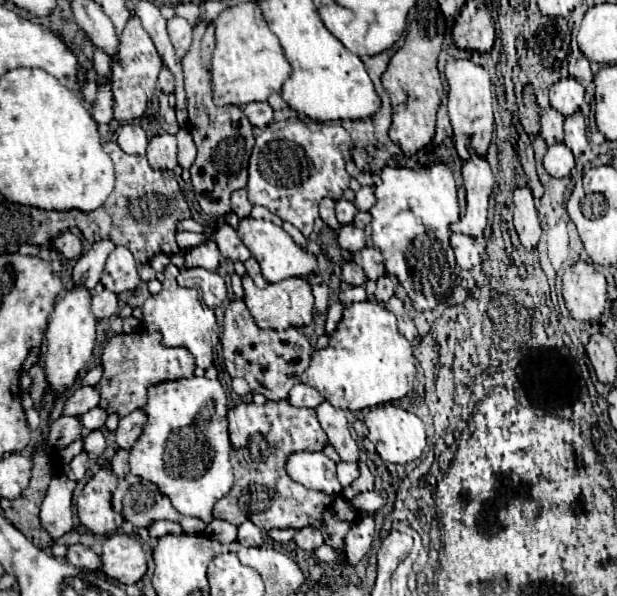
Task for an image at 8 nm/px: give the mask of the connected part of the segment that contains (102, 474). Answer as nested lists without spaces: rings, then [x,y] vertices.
[[[110,466],[100,468],[92,480],[84,486],[76,498],[80,522],[94,534],[110,534],[120,528],[124,518],[114,512],[110,504],[110,492],[116,488],[116,478],[110,472]]]

